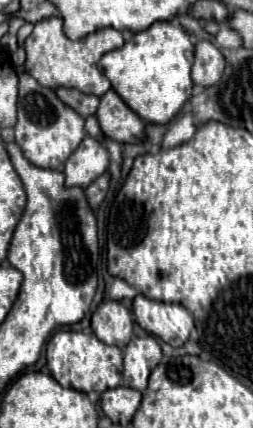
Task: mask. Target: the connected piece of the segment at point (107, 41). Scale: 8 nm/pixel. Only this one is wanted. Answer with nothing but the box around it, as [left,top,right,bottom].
[24,17,124,95]

